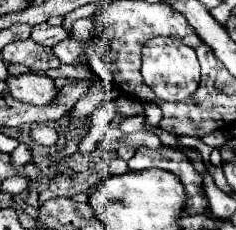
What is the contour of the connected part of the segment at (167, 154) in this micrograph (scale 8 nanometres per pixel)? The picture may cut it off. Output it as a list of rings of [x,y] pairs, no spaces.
[[[139,146],[133,154],[133,158],[127,162],[131,170],[145,170],[145,168],[163,168],[179,176],[187,188],[187,196],[191,196],[191,212],[187,214],[203,214],[207,210],[207,202],[201,196],[201,182],[203,178],[195,172],[191,162],[185,154],[181,154],[177,148],[161,146],[161,148],[149,148]]]

